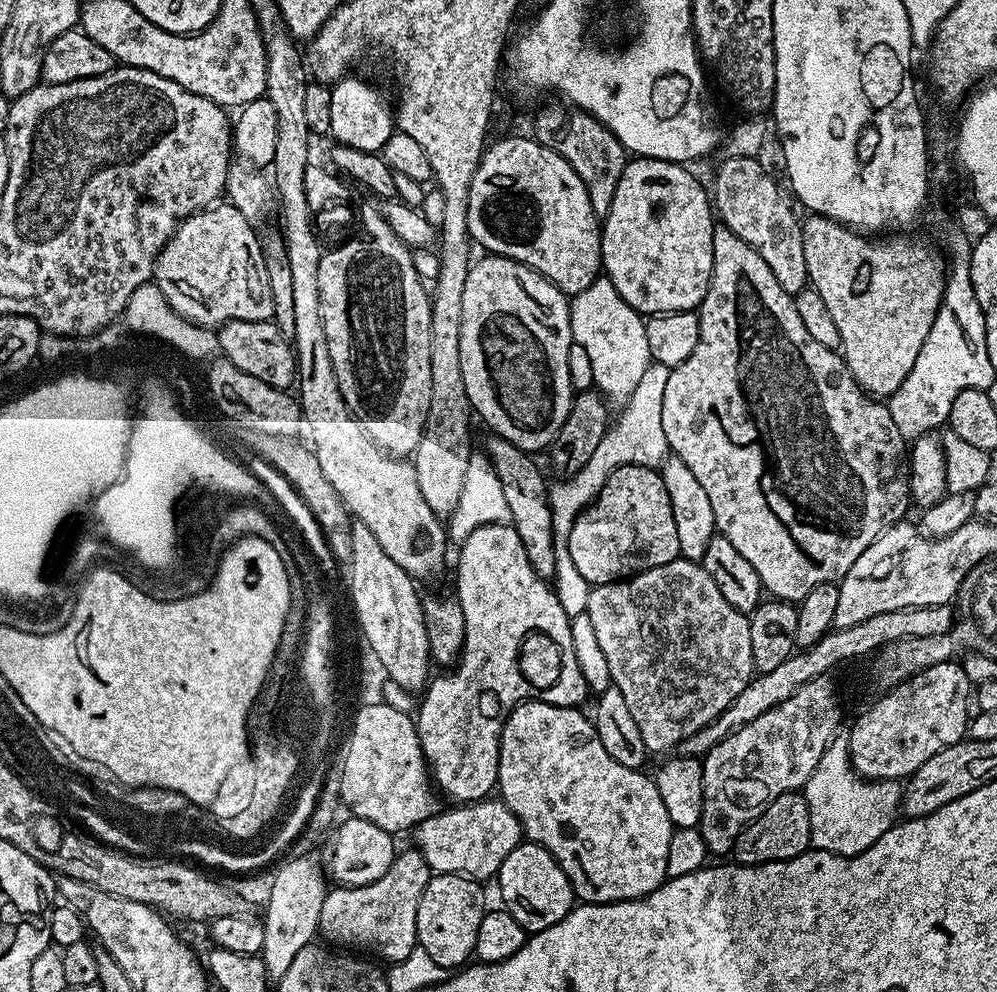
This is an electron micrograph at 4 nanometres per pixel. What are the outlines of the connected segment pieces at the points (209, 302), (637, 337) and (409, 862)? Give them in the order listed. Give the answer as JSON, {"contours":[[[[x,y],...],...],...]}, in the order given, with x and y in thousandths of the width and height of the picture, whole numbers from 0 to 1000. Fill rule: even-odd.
{"contours":[[[[231,204],[218,205],[187,219],[156,260],[154,284],[162,292],[166,304],[171,304],[171,308],[183,321],[214,333],[233,323],[272,324],[275,320],[275,300],[265,267],[263,242],[257,239],[257,234],[258,231],[244,218],[243,212],[239,212]]],[[[609,277],[598,279],[588,292],[573,299],[570,307],[574,346],[588,353],[592,361],[592,373],[596,377],[596,391],[611,408],[629,407],[636,397],[644,377],[648,377],[651,367],[655,366],[652,348],[648,345],[648,323],[641,315],[620,296],[616,284]]],[[[402,858],[391,873],[391,877],[387,877],[383,885],[371,889],[370,892],[337,893],[334,894],[334,899],[333,896],[326,898],[320,943],[326,944],[324,947],[330,953],[340,954],[345,958],[356,958],[361,962],[372,962],[374,965],[382,964],[377,965],[382,969],[396,970],[407,966],[411,958],[419,955],[417,951],[419,909],[423,905],[423,897],[427,897],[430,882],[429,870],[421,859]]]]}

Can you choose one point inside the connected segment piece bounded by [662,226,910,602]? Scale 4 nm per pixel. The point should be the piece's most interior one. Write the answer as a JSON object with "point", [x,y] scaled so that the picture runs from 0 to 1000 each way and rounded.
{"point":[806,474]}

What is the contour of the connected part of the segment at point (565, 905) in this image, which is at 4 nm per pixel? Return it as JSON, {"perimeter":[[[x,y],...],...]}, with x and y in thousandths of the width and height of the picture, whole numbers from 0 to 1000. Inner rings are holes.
{"perimeter":[[[524,849],[512,861],[508,861],[508,869],[504,869],[499,880],[502,887],[502,907],[505,918],[511,919],[525,933],[527,941],[543,940],[568,925],[568,921],[576,914],[576,900],[564,873],[542,851]]]}

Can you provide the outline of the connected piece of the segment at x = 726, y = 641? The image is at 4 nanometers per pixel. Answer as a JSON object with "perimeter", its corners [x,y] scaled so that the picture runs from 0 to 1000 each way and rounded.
{"perimeter":[[[679,563],[668,567],[668,571],[656,571],[652,575],[642,577],[638,581],[632,581],[629,585],[623,585],[617,589],[600,589],[591,596],[588,602],[588,619],[592,628],[596,631],[596,640],[600,643],[600,651],[604,653],[604,659],[608,661],[608,668],[612,671],[612,683],[620,696],[624,696],[624,704],[628,704],[628,712],[632,712],[632,720],[636,720],[636,728],[640,728],[640,737],[644,740],[644,748],[649,752],[651,759],[666,758],[669,754],[677,755],[692,740],[704,736],[712,728],[716,728],[726,719],[748,696],[756,680],[754,672],[754,660],[752,659],[752,631],[747,618],[741,617],[728,603],[724,603],[724,595],[716,591],[716,583],[708,579],[705,568],[697,565]]]}

